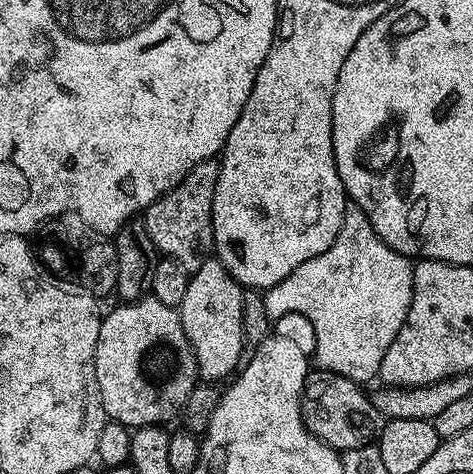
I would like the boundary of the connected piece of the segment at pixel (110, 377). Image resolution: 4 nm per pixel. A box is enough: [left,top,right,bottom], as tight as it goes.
[93,295,199,430]

